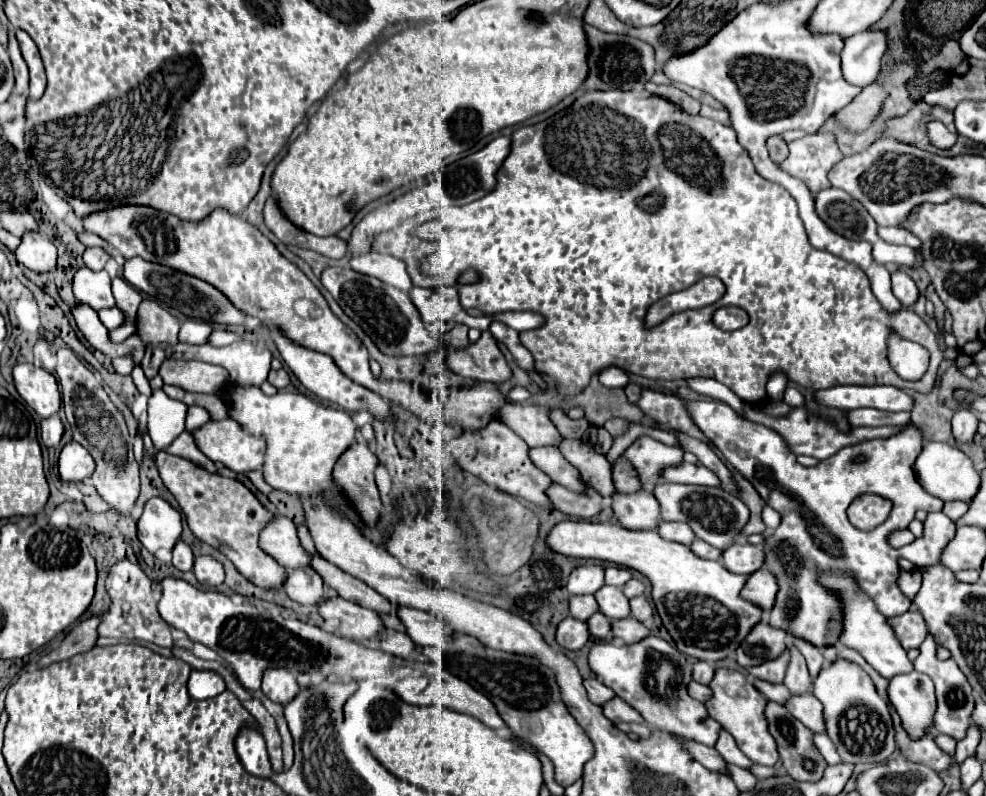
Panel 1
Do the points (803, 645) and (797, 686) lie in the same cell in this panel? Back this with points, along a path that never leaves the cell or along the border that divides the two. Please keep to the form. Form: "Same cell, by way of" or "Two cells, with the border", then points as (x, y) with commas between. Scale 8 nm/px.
Two cells, with the border (789, 642), (791, 642), (792, 645), (794, 645), (794, 647), (797, 647), (798, 651), (801, 652), (801, 654), (805, 657), (810, 675), (814, 679)

